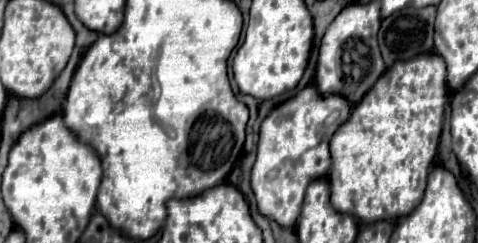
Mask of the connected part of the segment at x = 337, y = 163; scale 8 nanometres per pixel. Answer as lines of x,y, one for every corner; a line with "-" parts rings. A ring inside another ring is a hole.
438,53
394,61
374,87
354,105
352,115
330,139
332,205
364,223
404,217
422,201
428,169
434,161
444,105
448,99
446,63

